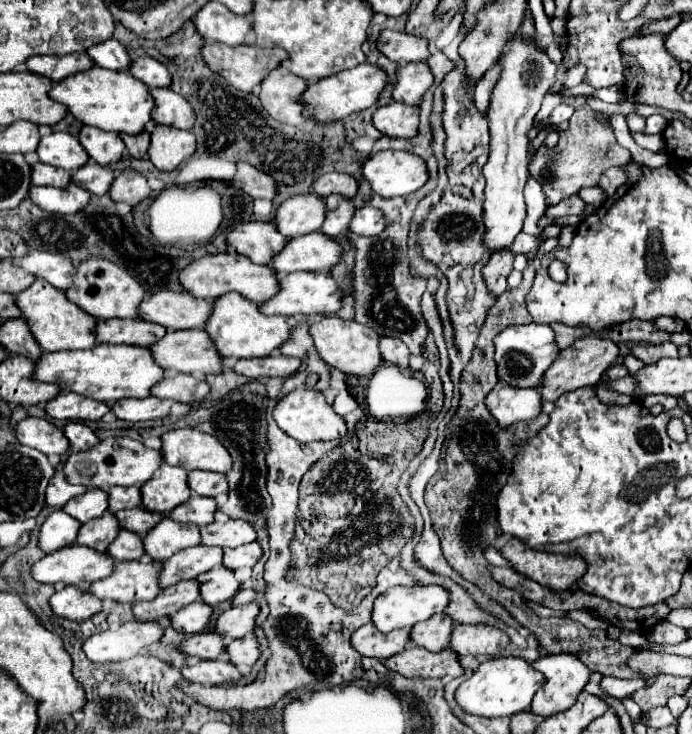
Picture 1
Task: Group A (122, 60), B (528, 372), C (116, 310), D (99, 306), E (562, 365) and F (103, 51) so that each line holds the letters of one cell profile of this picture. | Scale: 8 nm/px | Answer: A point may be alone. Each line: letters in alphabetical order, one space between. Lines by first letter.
A F
B
C D
E

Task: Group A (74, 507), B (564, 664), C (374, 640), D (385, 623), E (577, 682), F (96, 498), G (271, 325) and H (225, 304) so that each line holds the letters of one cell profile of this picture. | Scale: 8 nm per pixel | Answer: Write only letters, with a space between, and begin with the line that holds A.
A F
B E
C
D
G H

